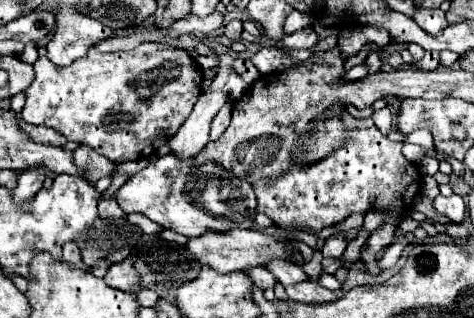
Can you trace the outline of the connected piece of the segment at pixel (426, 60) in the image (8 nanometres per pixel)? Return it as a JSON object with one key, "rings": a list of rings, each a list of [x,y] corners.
{"rings":[[[427,51],[427,53],[425,53],[425,57],[423,57],[421,61],[417,61],[417,63],[415,63],[415,67],[423,69],[423,71],[433,71],[433,69],[437,69],[437,53]]]}

